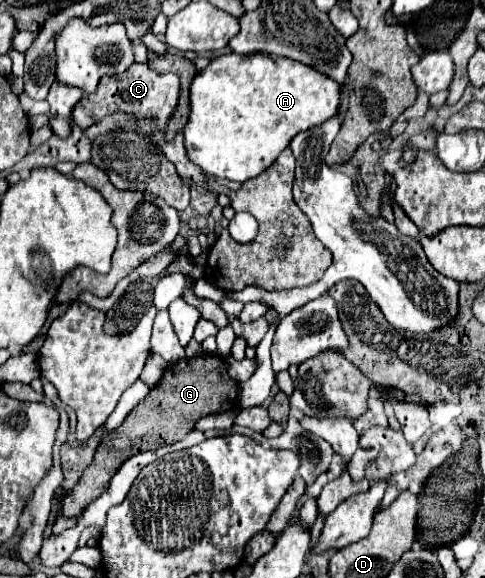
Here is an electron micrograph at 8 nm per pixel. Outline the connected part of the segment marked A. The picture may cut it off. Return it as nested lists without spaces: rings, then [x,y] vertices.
[[[227,53],[193,77],[189,99],[191,111],[183,129],[189,161],[209,177],[243,183],[265,171],[297,133],[337,113],[339,85],[285,57]]]

